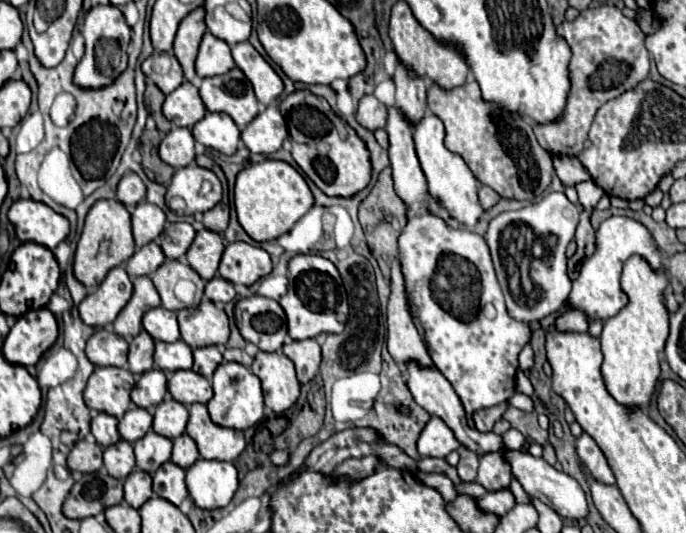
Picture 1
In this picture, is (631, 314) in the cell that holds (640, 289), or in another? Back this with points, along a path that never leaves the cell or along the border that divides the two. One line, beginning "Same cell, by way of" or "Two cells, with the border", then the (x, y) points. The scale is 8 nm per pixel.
Same cell, by way of (637, 302)

